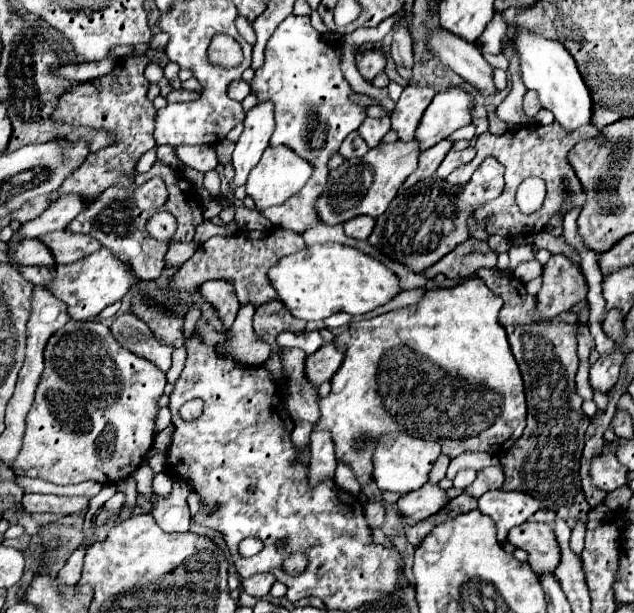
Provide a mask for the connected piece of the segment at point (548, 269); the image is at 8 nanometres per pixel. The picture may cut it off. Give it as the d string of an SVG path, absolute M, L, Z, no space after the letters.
M553 254L543 266L543 286L537 294L535 320L549 320L585 300L589 284L577 262L565 254Z

